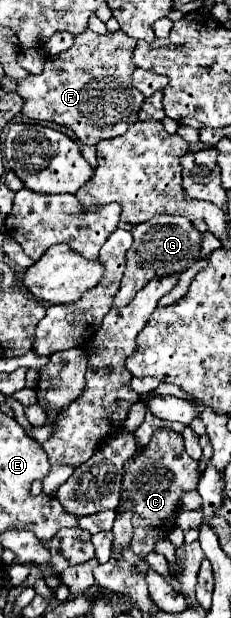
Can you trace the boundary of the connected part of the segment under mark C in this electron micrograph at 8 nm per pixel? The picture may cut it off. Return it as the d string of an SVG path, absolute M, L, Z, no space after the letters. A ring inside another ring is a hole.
M156 430L150 444L138 452L130 462L124 466L124 482L122 482L122 502L130 500L134 504L134 536L130 542L130 548L144 558L150 554L156 546L156 542L174 528L176 524L176 506L184 492L196 490L198 486L198 462L192 460L184 450L184 438L182 434L174 430Z

